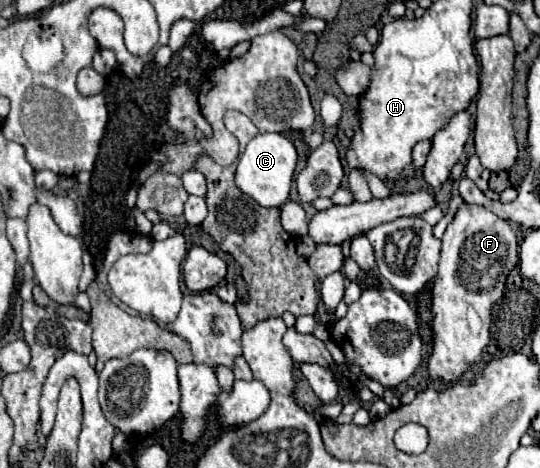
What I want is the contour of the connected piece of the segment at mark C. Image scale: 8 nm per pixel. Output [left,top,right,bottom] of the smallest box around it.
[235,134,297,208]

